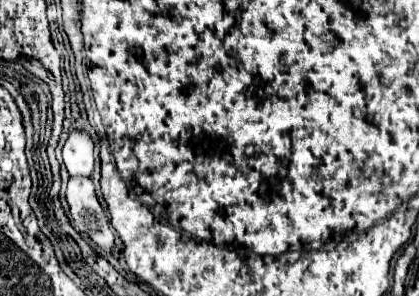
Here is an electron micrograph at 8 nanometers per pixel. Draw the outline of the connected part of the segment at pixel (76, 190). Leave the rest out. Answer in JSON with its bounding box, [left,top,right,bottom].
[67,177,113,249]

